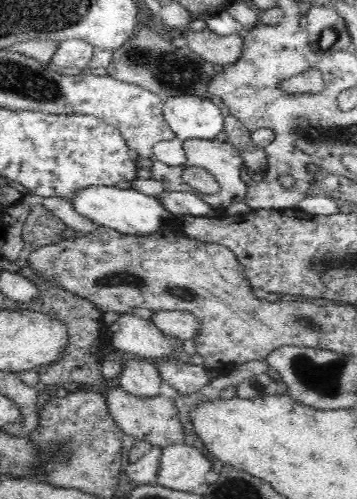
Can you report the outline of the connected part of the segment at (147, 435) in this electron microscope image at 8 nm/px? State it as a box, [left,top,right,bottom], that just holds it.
[106,388,185,450]

